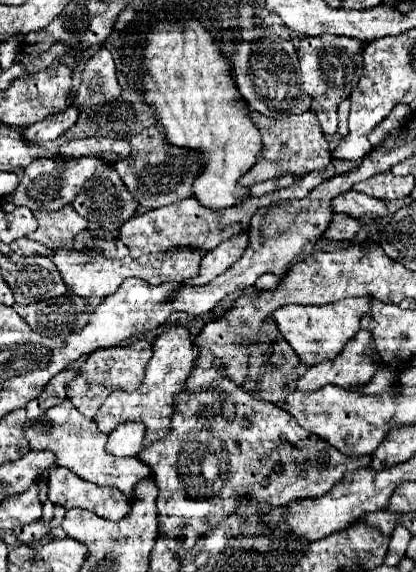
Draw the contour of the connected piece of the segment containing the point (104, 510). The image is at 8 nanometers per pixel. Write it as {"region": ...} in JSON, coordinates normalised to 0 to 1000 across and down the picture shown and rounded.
{"region":[[[139,813],[125,816],[115,830],[115,872],[159,890],[212,890],[260,911],[288,911],[313,886],[284,855],[221,848],[216,841],[183,834],[168,820]]]}

